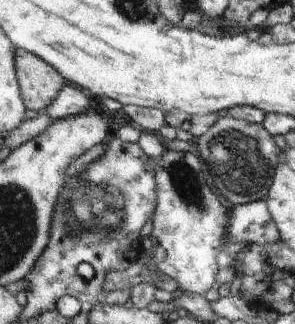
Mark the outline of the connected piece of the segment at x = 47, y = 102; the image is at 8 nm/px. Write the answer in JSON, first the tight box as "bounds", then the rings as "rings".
{"bounds":[16,48,65,115],"rings":[[[18,48],[16,68],[22,89],[23,101],[27,109],[35,110],[39,115],[54,103],[62,92],[65,79],[50,62],[39,59],[38,54]]]}

